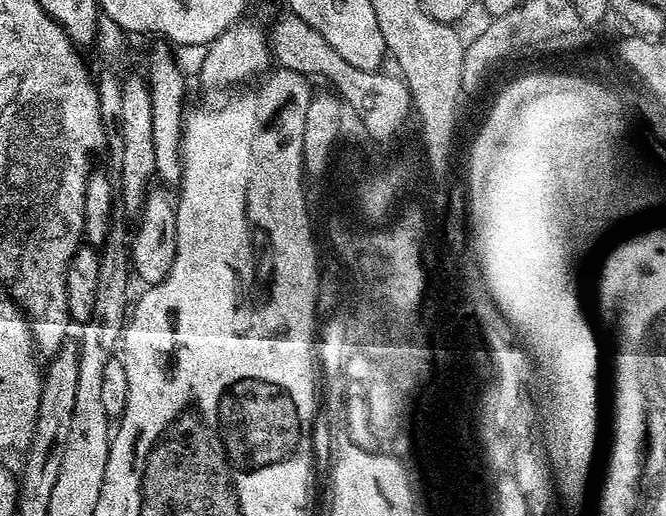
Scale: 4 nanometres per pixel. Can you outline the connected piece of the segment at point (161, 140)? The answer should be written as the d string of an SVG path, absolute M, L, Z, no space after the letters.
M159 42L148 56L146 81L150 96L150 126L154 140L154 166L156 176L164 179L165 185L179 185L180 182L180 135L184 129L184 76L176 69L176 60L172 57L173 49L167 43Z

